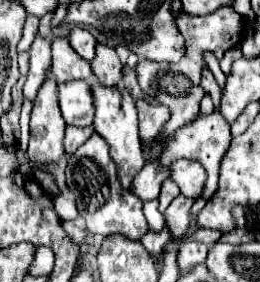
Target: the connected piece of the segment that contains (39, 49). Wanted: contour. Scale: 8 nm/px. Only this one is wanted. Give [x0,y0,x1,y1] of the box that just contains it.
[23,34,51,100]

